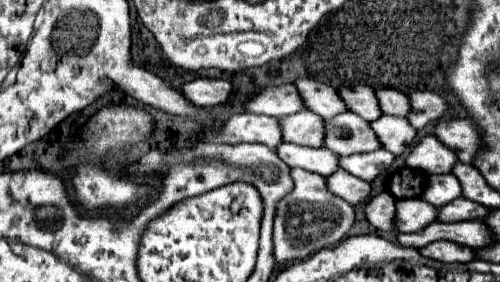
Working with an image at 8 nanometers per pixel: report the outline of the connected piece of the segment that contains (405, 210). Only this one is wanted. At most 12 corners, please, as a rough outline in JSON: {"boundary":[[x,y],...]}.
{"boundary":[[423,199],[397,203],[397,229],[417,233],[437,221]]}

